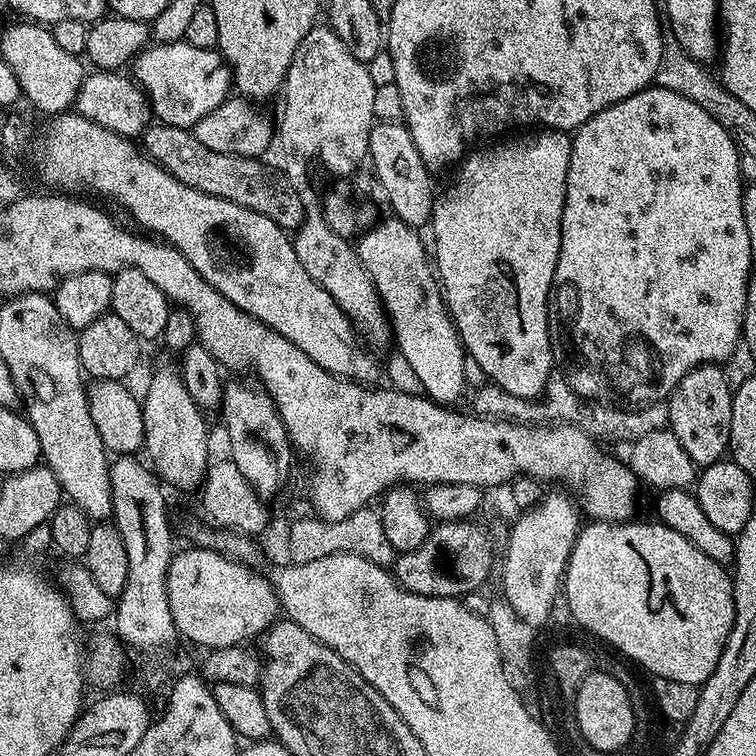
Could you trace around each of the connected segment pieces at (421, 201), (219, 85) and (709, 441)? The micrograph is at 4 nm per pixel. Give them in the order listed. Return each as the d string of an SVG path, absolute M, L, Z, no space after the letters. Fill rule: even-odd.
M403 122L373 123L370 130L370 146L367 159L372 160L372 168L376 171L376 180L392 207L391 215L395 219L406 222L411 228L420 230L431 221L432 211L438 199L437 189L432 189L433 173L422 162L414 140L410 138L408 125Z
M183 39L173 44L153 43L145 47L132 61L130 72L141 90L148 95L148 105L159 123L189 130L206 118L210 110L229 99L234 88L232 69L225 64L224 57L216 48L190 46Z
M703 364L678 382L672 395L666 401L668 407L667 427L678 438L682 450L698 466L707 466L725 459L730 448L730 422L732 421L733 385L728 382L728 375L718 364Z

